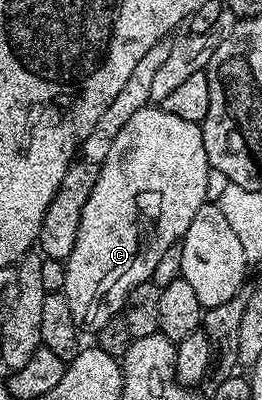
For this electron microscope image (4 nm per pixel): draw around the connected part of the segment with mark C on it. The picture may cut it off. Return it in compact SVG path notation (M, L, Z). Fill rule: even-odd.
M147 105L140 109L140 113L132 113L128 125L124 125L124 129L120 129L112 150L108 152L108 157L98 168L96 185L92 188L92 193L84 205L84 213L80 213L80 233L76 233L76 245L72 245L72 253L64 260L66 276L62 291L68 301L68 309L72 309L72 317L79 328L86 330L87 327L90 333L98 332L110 318L121 312L128 293L132 293L132 289L136 289L136 285L147 282L151 278L160 257L164 257L164 253L168 253L168 249L172 249L186 236L188 225L192 225L192 217L196 217L196 213L200 213L202 206L207 203L209 195L206 194L210 191L210 175L212 176L212 168L208 161L208 153L204 153L204 137L199 124L184 121L180 117L172 117L172 113L163 111L158 105Z

